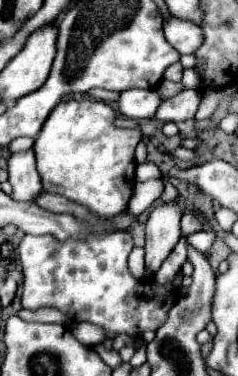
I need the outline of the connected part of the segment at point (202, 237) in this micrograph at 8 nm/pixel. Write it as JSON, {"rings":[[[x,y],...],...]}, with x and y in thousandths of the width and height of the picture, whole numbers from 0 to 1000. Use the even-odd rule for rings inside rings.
{"rings":[[[882,612],[882,617],[824,617],[824,622],[798,622],[790,633],[782,633],[824,665],[849,665],[857,676],[882,665],[882,654],[891,654],[891,644],[899,644],[899,617]]]}

